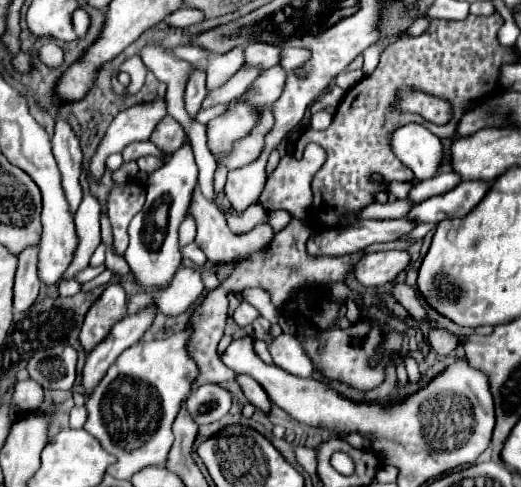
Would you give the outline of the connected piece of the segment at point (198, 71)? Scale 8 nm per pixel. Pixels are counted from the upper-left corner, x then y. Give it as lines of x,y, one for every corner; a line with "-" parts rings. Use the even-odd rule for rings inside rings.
196,64
194,72
192,72
190,80
188,80
186,92
184,92
184,108
186,108
186,112
190,114
192,120
196,120
196,114
200,112
202,102
206,98
204,82
206,82
206,66
204,64

